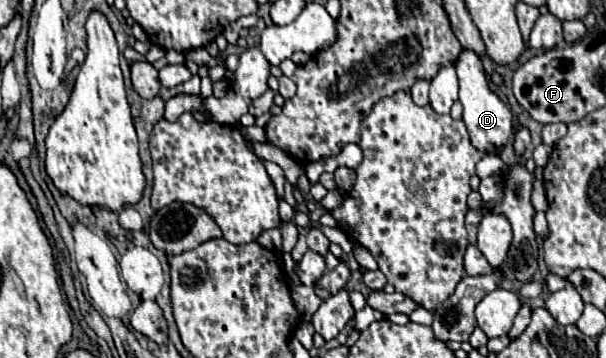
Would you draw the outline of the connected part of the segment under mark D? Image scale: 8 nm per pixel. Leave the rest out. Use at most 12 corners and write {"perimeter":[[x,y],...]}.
{"perimeter":[[481,58],[455,62],[463,122],[475,148],[499,154],[511,112],[489,90]]}

